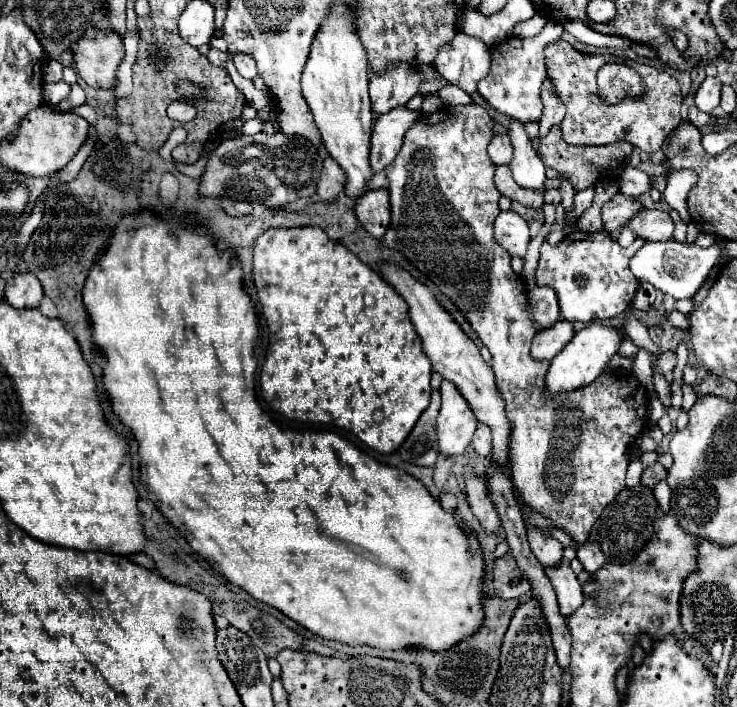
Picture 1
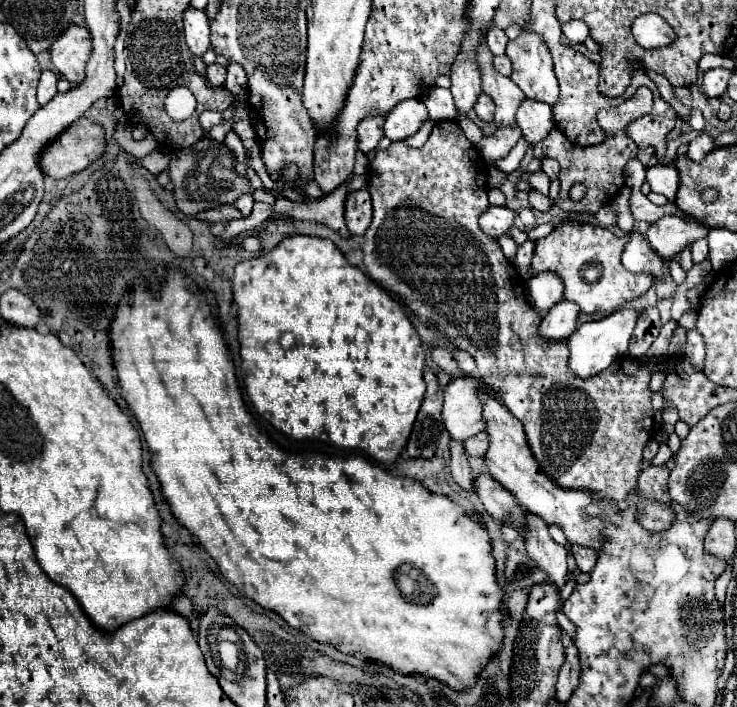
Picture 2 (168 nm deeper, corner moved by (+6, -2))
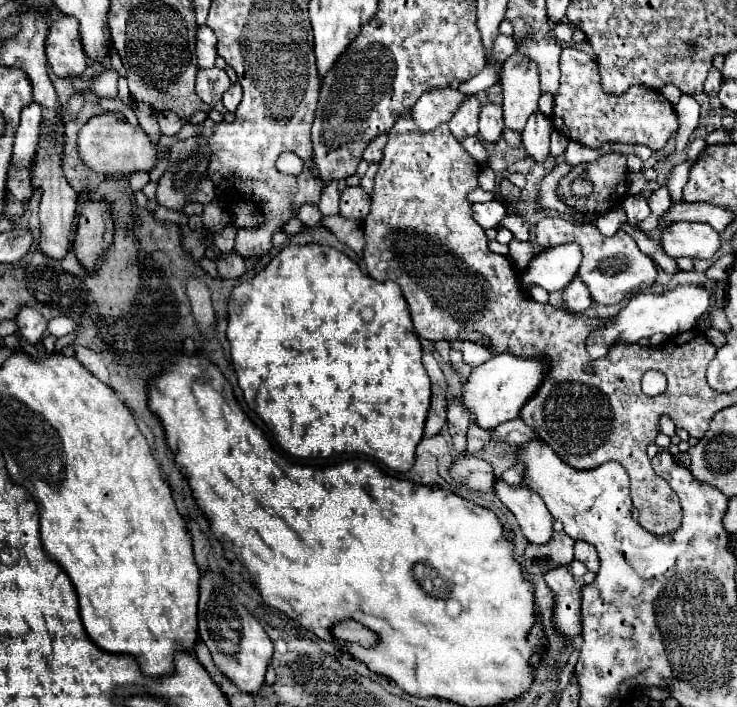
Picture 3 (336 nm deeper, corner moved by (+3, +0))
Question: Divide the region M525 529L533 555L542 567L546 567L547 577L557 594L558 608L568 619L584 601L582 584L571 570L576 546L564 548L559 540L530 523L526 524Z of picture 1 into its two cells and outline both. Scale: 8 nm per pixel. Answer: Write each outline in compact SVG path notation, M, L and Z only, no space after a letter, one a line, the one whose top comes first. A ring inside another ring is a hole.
M526 524L526 535L533 555L542 567L557 567L563 562L564 545L559 540L544 534L538 526Z
M576 546L564 548L563 562L557 567L546 567L547 577L557 594L558 608L566 619L573 615L584 601L582 584L571 570L575 548Z

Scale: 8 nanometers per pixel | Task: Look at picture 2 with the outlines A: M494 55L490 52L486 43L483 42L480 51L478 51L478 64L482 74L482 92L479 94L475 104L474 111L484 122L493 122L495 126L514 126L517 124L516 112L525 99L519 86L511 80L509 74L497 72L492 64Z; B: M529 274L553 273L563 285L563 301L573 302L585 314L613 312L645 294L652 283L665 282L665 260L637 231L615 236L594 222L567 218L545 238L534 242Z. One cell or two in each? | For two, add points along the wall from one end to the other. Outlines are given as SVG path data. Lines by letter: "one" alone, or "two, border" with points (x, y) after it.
A: two, border (482, 91), (490, 97), (495, 107), (492, 120)
B: two, border (632, 233), (621, 252), (622, 265), (633, 273), (645, 273), (653, 282)

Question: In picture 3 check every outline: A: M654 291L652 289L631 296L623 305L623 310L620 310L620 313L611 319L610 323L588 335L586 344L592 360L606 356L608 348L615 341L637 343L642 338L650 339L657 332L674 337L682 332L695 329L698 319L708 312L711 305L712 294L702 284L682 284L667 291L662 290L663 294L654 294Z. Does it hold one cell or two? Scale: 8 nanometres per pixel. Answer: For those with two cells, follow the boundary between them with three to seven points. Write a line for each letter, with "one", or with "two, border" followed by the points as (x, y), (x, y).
A: one

